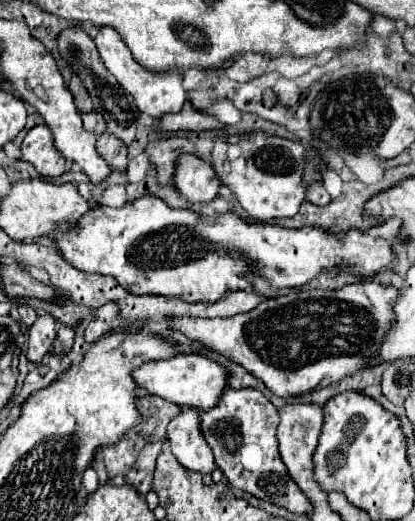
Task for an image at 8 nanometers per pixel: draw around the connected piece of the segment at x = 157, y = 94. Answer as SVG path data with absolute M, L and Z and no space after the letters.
M103 27L99 29L97 37L95 37L95 45L97 45L97 51L105 63L105 67L109 69L109 73L113 77L117 77L119 85L133 95L137 107L141 113L147 113L151 117L161 117L161 115L167 115L167 113L177 113L183 103L187 101L187 91L183 89L183 77L179 71L159 71L159 73L153 73L153 71L147 71L145 67L141 67L131 51L127 49L127 45L123 43L123 39L119 37L119 33L111 27Z

